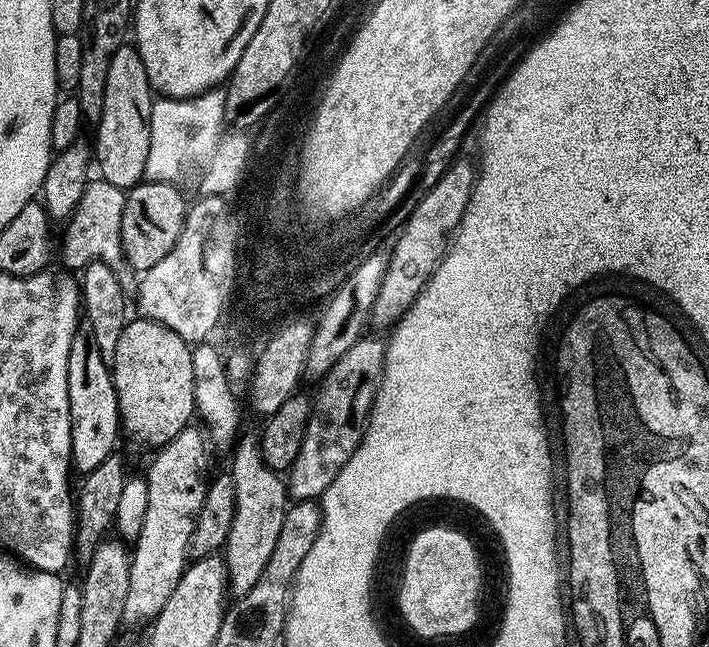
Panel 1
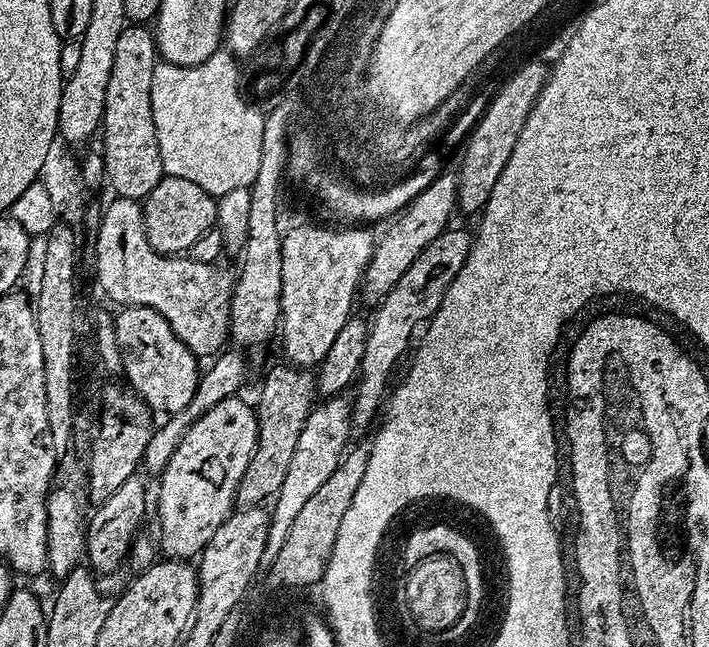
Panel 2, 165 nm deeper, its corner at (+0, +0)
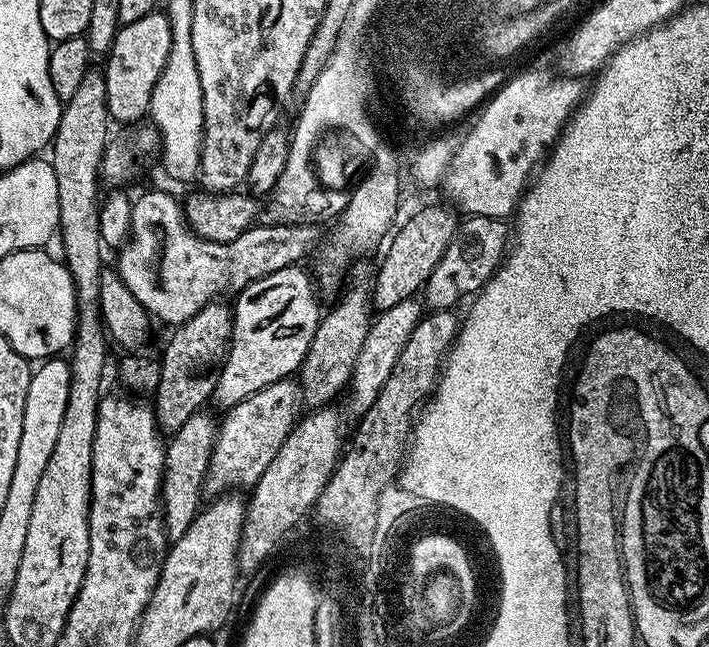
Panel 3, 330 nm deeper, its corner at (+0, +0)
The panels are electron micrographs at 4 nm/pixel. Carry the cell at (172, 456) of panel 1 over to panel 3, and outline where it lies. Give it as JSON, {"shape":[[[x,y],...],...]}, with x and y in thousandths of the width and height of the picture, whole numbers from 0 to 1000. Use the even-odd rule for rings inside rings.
{"shape":[[[412,584],[386,590],[381,597],[364,603],[364,609],[353,609],[353,615],[320,632],[315,638],[316,651],[313,646],[307,655],[309,668],[302,683],[286,759],[295,768],[303,770],[312,764],[326,762],[329,757],[339,757],[333,754],[354,756],[364,745],[364,739],[370,739],[370,733],[375,733],[375,720],[381,720],[381,714],[386,714],[386,702],[392,702],[392,696],[398,696],[398,683],[403,683],[403,677],[412,669],[412,662],[425,637],[426,607],[422,592]]]}

